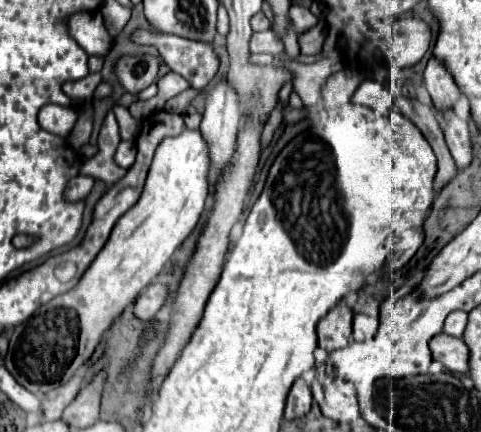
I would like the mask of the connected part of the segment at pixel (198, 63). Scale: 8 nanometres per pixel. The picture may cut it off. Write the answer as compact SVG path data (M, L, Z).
M137 30L133 34L133 42L155 46L161 52L165 64L189 80L193 88L205 88L219 70L219 56L207 42L195 42L149 30Z

